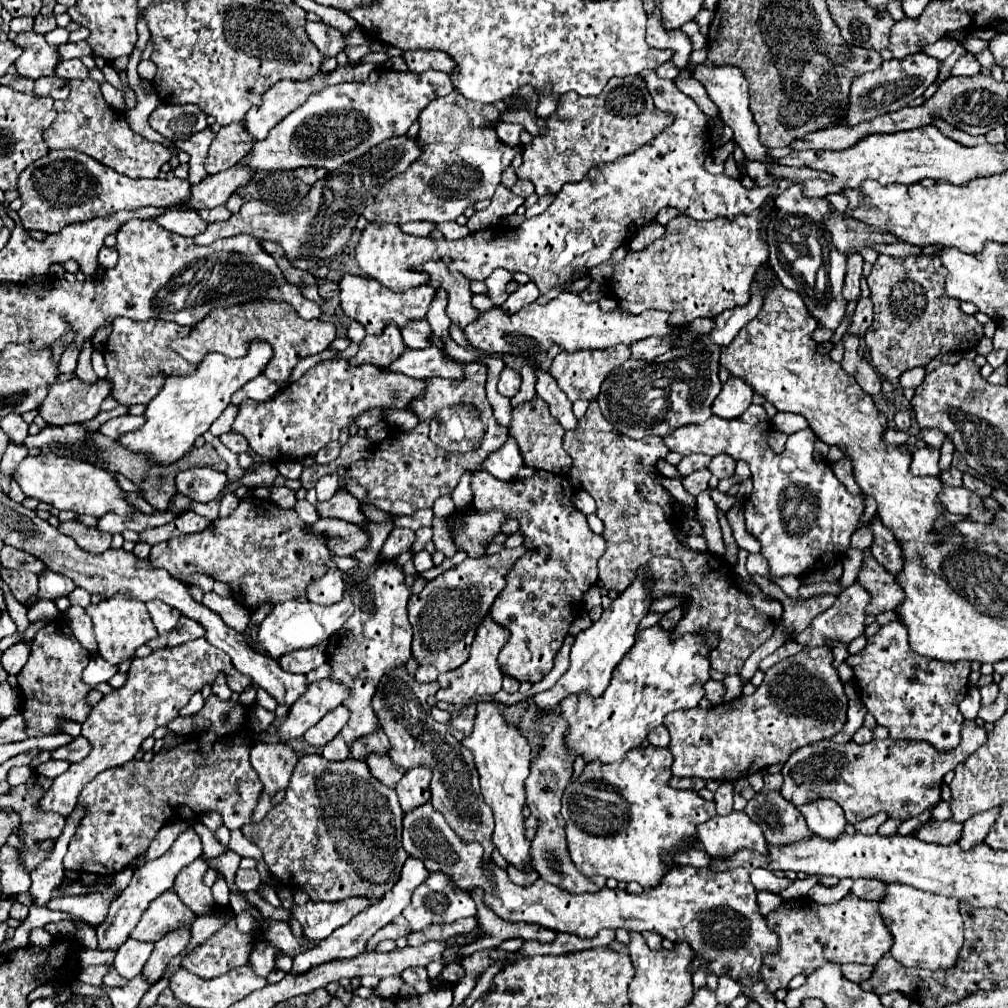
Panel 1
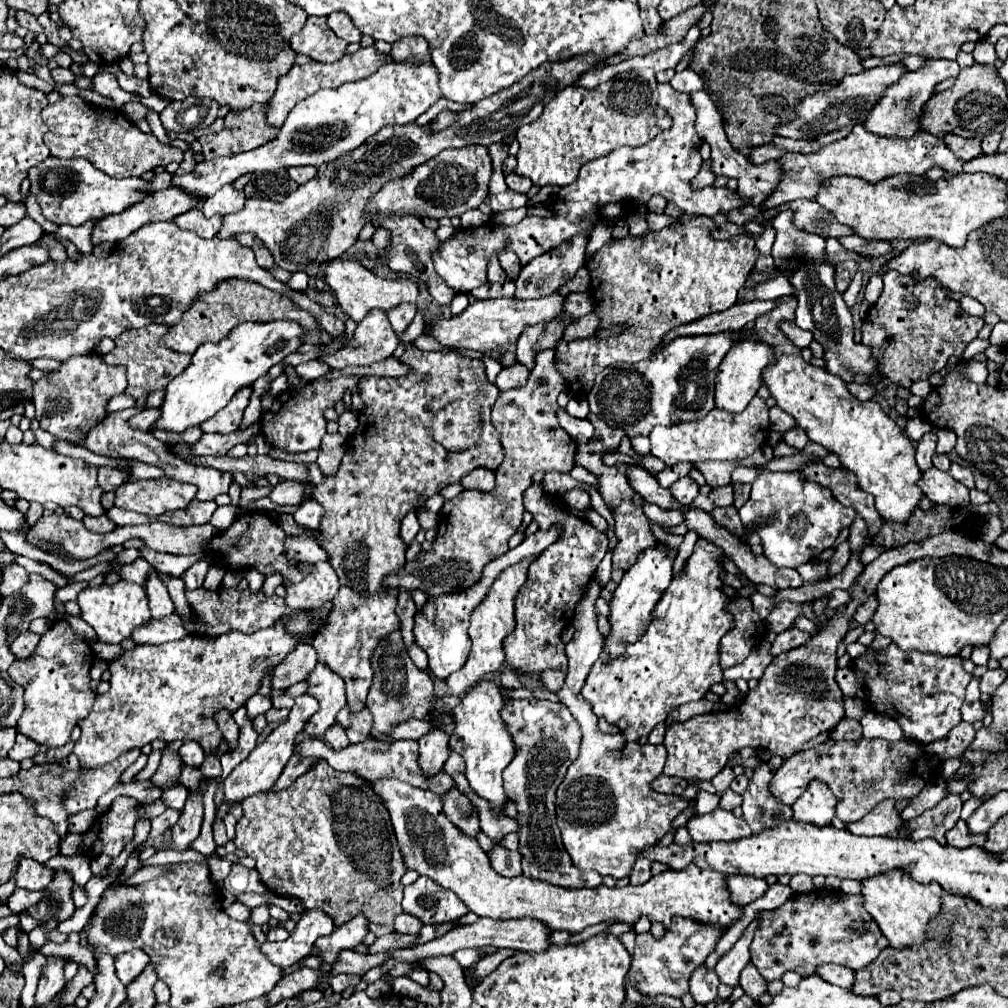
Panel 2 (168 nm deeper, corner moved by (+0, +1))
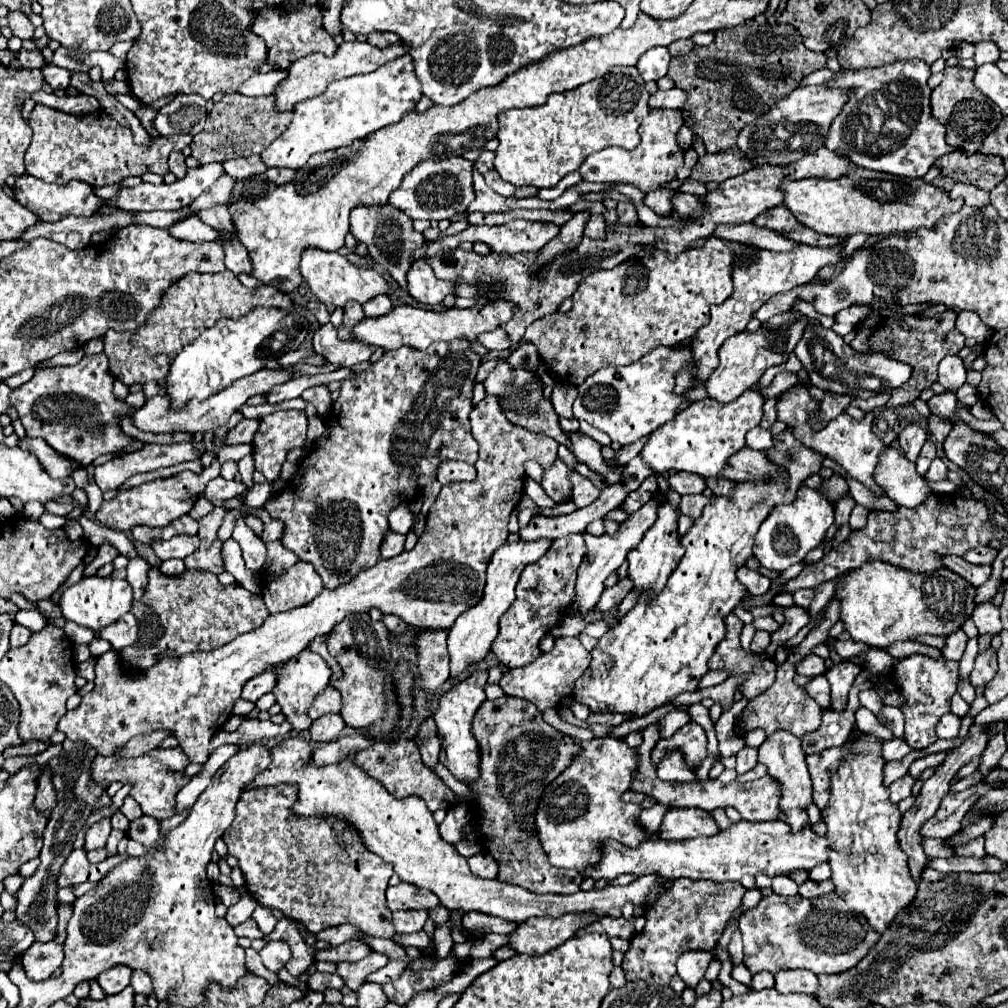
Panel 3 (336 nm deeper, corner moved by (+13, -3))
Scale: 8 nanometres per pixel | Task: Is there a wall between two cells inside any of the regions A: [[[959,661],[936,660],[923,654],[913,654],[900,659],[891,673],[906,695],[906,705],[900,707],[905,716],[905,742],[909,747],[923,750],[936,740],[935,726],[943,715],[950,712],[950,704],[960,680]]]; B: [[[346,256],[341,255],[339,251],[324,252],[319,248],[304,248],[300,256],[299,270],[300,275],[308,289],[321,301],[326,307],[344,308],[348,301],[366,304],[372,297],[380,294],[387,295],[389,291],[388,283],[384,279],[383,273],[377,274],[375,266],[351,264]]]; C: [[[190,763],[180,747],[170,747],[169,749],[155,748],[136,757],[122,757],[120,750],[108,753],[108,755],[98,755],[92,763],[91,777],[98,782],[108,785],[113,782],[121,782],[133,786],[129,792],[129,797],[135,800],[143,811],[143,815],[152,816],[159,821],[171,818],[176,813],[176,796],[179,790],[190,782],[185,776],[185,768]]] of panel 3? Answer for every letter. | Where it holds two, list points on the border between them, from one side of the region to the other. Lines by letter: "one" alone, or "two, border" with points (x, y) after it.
A: one
B: one
C: one

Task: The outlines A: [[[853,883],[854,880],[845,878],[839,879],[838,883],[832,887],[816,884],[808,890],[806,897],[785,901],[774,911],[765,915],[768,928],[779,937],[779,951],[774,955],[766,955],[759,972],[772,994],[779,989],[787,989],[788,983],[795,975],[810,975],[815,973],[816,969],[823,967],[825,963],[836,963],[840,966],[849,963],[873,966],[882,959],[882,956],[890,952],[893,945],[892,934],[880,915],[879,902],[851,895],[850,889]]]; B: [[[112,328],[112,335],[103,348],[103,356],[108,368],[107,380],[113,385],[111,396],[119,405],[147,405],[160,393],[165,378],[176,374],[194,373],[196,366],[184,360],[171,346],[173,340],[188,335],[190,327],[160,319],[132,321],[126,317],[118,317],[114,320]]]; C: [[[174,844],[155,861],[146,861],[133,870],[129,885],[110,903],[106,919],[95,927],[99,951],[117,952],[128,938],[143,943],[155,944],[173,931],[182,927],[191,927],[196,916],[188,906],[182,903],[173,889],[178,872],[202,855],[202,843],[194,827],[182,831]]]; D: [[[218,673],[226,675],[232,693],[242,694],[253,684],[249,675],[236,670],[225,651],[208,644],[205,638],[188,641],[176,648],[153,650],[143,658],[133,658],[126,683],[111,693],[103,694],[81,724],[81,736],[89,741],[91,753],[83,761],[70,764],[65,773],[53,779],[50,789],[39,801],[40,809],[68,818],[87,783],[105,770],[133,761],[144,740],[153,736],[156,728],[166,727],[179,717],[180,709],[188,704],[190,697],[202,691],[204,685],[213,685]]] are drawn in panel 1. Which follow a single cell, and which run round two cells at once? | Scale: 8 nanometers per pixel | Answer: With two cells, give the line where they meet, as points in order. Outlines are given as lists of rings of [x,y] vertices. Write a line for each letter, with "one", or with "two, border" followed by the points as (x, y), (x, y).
A: two, border (849, 894), (846, 894), (836, 902), (828, 904), (822, 904), (806, 896)
B: one
C: two, border (172, 888), (164, 890), (145, 908), (137, 923), (128, 934), (129, 937)
D: one

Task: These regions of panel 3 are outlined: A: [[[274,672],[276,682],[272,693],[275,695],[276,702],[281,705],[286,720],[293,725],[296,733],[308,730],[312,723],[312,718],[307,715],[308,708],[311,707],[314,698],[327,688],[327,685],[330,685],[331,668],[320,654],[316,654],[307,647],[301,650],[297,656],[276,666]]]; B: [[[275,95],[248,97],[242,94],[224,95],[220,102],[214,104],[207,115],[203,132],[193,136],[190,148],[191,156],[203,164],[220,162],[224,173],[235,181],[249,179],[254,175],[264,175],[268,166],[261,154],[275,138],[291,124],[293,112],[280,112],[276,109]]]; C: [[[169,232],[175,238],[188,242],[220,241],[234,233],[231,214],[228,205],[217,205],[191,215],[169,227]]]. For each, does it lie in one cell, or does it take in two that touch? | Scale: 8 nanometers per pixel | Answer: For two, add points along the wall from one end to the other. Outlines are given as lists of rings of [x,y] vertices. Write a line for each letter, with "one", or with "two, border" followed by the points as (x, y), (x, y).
A: one
B: two, border (260, 155), (251, 154), (233, 157), (222, 163)
C: two, border (196, 215), (197, 218), (212, 226), (218, 232), (220, 240)

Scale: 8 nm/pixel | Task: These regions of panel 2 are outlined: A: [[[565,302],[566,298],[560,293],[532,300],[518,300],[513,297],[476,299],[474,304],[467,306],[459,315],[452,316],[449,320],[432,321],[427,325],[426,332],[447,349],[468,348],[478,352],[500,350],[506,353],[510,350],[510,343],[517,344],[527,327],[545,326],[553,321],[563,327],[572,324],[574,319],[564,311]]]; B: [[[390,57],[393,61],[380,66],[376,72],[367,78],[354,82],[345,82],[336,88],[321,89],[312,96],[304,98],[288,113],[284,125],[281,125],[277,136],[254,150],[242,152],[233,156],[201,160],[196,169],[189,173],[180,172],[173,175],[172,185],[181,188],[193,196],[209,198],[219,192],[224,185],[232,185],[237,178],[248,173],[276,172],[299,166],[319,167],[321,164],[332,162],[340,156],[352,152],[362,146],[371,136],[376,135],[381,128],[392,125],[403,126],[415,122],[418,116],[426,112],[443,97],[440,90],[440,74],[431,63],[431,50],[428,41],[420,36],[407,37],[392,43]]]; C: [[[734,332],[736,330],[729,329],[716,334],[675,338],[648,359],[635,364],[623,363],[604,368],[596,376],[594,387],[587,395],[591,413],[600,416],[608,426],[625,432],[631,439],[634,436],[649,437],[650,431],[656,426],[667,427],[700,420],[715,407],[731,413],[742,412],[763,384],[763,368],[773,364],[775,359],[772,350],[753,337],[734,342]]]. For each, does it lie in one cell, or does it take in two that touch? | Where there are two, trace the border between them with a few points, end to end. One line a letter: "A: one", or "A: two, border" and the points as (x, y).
A: one
B: two, border (393, 61), (409, 61), (414, 64), (430, 63)
C: two, border (735, 342), (727, 350), (718, 366), (714, 387), (715, 406)

